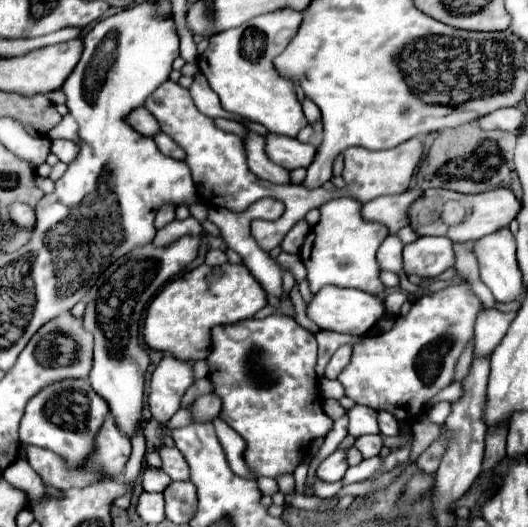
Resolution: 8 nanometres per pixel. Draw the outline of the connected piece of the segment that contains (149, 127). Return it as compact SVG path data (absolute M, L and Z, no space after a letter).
M136 108L132 114L128 114L128 124L142 136L156 136L160 132L158 120L146 108Z

